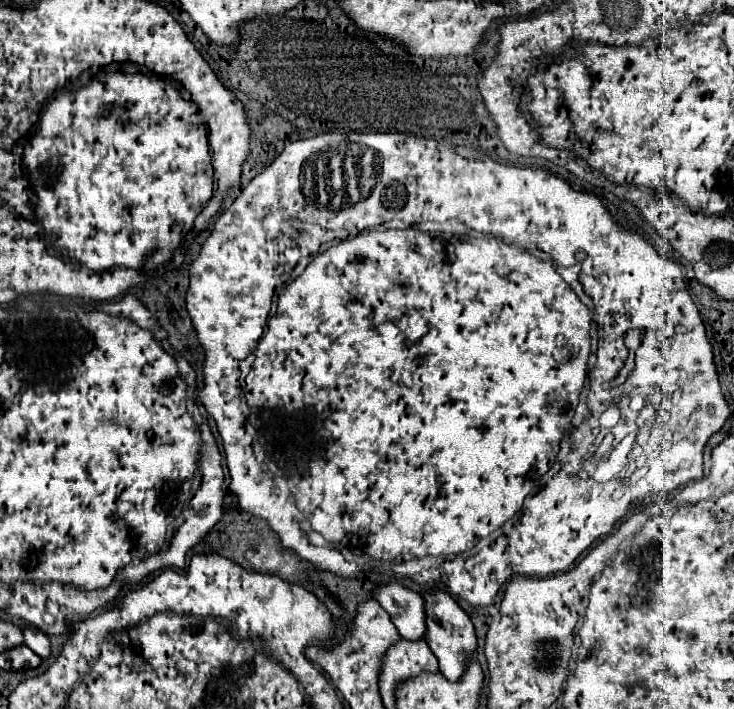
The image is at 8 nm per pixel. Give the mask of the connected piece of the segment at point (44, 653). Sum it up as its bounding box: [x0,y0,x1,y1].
[23,626,51,658]

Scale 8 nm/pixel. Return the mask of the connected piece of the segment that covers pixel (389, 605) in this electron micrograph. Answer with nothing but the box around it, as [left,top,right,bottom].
[375,584,425,640]

